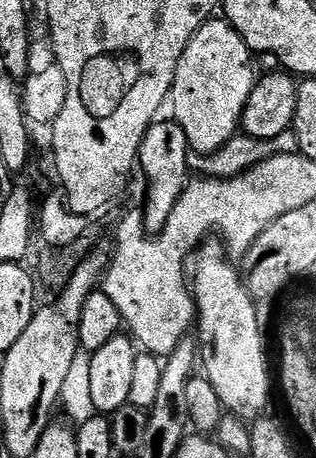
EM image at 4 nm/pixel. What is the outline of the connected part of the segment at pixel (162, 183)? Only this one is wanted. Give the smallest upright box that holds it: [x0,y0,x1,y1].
[138,119,191,235]

